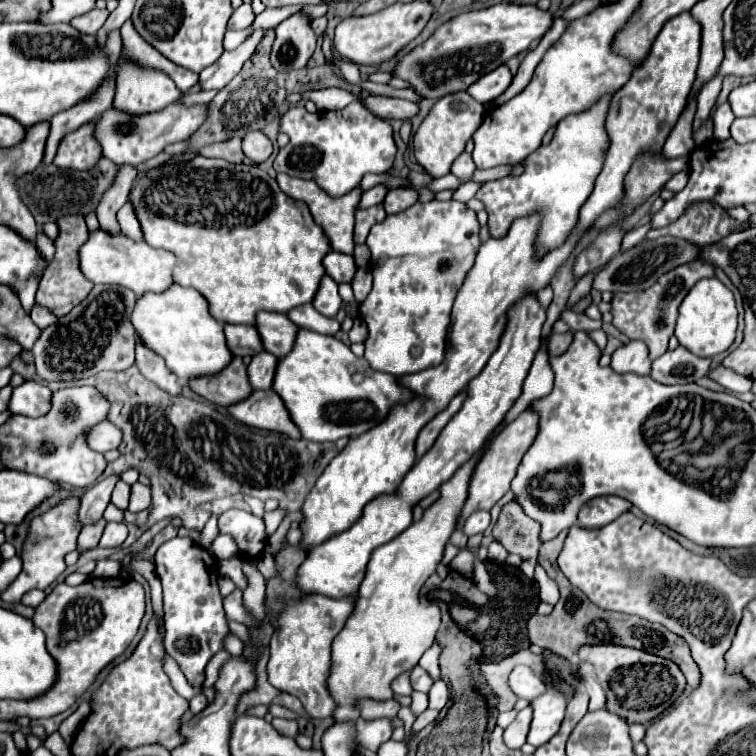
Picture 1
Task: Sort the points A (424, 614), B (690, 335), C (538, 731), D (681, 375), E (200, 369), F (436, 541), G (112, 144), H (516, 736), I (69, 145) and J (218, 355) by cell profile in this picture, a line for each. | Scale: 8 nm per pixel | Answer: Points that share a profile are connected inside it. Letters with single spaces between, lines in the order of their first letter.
A F
B
C
D
E J
G
H
I

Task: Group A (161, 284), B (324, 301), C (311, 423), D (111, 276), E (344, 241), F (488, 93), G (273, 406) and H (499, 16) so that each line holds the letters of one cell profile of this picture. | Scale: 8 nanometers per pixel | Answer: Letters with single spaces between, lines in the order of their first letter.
A D
B
C
E
F
G
H

